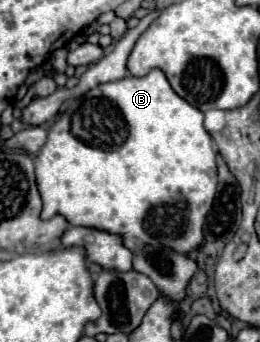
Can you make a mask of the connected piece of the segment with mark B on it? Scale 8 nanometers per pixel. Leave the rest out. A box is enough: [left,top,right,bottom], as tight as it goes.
[34,70,216,254]

